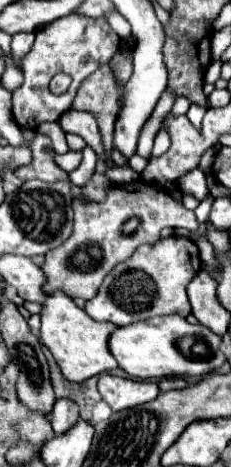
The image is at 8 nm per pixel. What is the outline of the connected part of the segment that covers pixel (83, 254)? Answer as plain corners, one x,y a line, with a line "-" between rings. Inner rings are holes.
142,181
114,183
108,187
104,201
84,203
78,199
72,203
72,209
74,227
70,239
66,239
62,247
48,251
46,261
40,267
46,275
46,283
42,285
42,291
46,295
60,289
72,299
92,299
98,293
98,287
102,285
104,277
112,271
112,267
126,261
140,245
156,243
164,227
184,227
188,231
198,229
194,211
188,211
162,187
154,187

